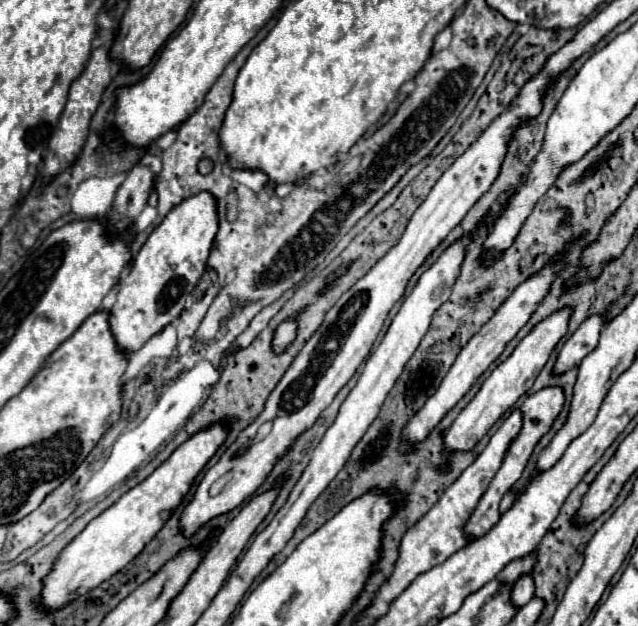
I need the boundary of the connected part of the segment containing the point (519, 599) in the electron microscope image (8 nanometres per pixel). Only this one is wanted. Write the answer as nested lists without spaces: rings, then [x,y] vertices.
[[[521,574],[517,578],[517,582],[511,588],[511,604],[515,608],[523,608],[531,598],[535,596],[535,582],[533,582],[533,574]]]

